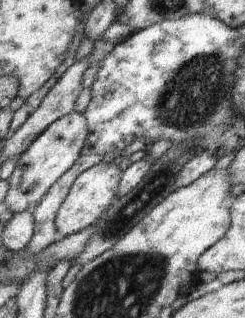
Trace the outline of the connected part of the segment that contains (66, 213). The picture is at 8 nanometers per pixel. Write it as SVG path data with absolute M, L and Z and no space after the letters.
M118 160L113 162L100 162L94 167L87 169L74 182L68 197L64 200L62 207L57 213L57 228L61 235L71 236L82 230L94 226L105 214L119 195L120 182L123 179L123 171L118 167Z

